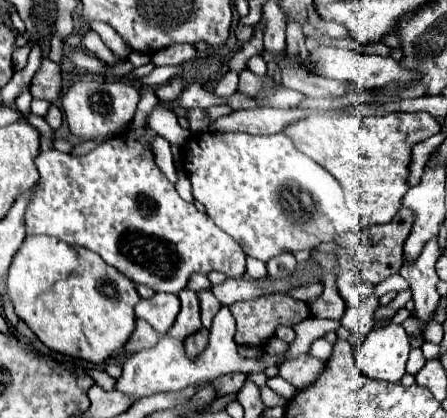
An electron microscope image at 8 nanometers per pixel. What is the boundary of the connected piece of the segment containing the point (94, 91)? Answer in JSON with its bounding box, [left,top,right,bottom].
[63,80,139,140]

